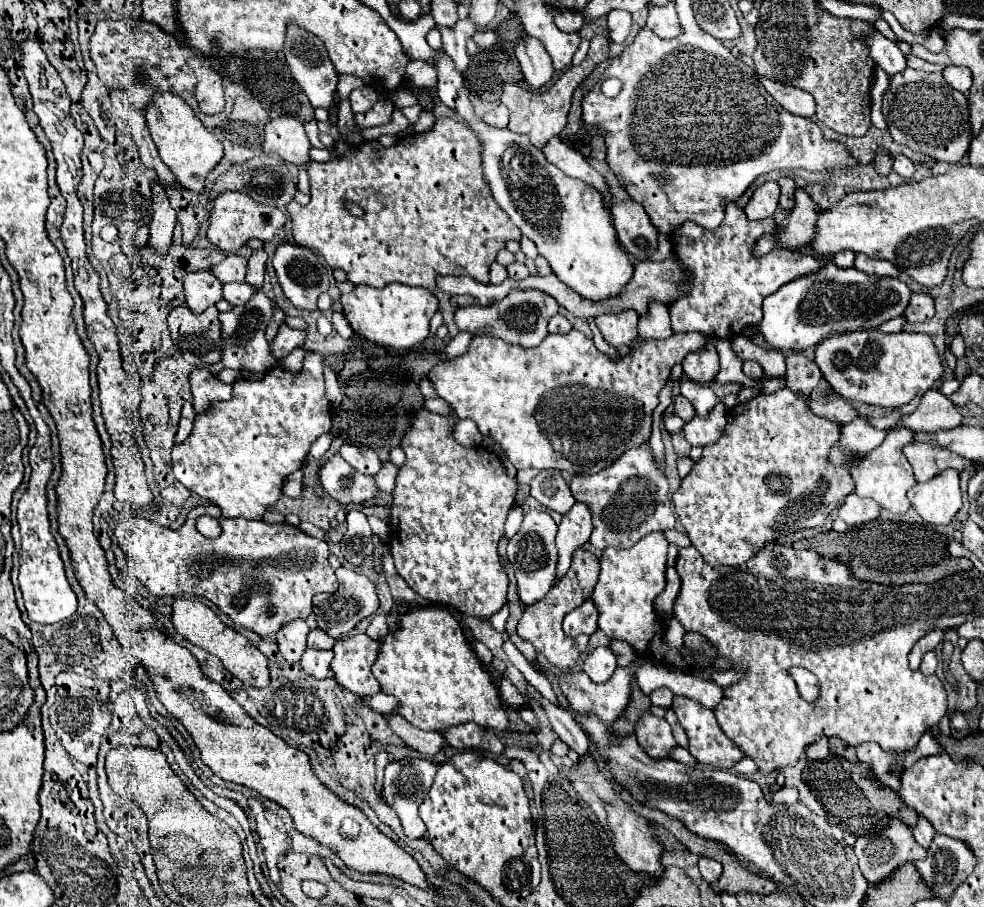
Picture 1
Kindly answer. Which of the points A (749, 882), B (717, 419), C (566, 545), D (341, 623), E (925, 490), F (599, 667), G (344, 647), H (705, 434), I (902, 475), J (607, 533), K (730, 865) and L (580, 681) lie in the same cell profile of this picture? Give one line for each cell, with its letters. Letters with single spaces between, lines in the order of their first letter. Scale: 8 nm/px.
A K
B H
C
D
E
F
G
I
J
L

